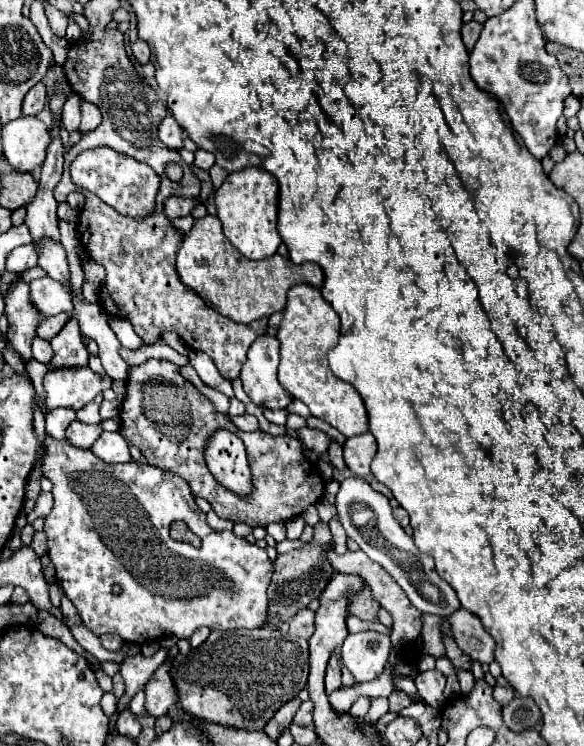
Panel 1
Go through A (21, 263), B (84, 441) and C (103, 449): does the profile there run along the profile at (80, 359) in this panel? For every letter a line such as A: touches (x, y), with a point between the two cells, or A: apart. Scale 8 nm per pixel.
A: apart
B: apart
C: apart

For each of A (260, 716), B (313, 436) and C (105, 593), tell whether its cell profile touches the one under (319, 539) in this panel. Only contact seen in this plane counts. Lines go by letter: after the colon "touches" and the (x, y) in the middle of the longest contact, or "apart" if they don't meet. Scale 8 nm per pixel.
A: touches (273, 627)
B: apart
C: touches (266, 592)

